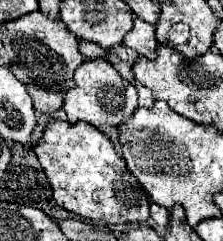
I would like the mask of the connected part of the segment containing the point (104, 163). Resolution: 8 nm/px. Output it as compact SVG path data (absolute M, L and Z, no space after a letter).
M52 121L34 151L48 175L54 199L60 207L82 219L102 221L108 225L144 223L150 217L150 199L146 191L128 171L112 141L94 125L86 121L78 121L76 125L68 121Z

